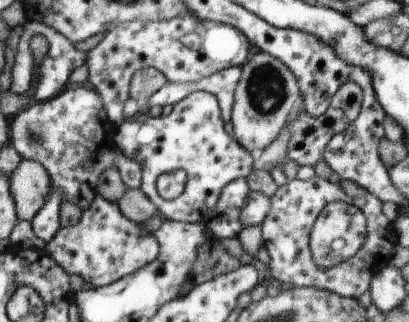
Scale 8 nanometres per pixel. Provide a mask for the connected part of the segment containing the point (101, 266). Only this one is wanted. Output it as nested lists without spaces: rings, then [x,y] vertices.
[[[97,194],[93,204],[82,212],[79,222],[63,227],[44,251],[68,273],[76,274],[94,288],[101,288],[137,272],[157,259],[158,241],[153,233],[147,232],[147,224],[129,220],[122,213],[119,203]]]

